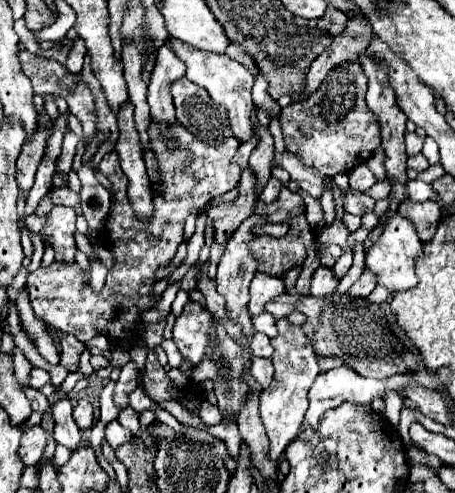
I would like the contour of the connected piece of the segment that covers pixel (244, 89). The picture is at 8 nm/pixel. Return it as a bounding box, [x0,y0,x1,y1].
[166,39,254,141]

